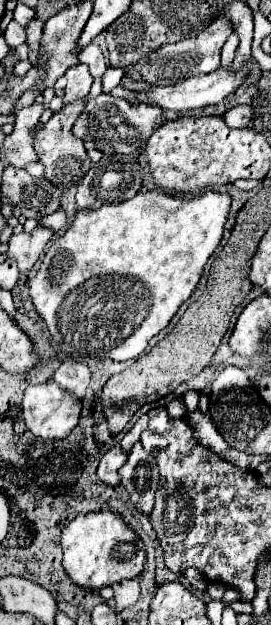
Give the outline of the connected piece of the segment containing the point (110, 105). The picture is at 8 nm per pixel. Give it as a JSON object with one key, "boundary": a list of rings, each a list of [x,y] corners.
{"boundary":[[[100,94],[100,96],[96,96],[96,100],[90,100],[84,106],[84,112],[80,114],[78,122],[74,124],[74,134],[78,134],[78,138],[82,138],[82,140],[98,138],[102,144],[114,148],[120,154],[132,154],[136,148],[140,148],[152,136],[152,132],[162,122],[164,122],[164,116],[162,116],[162,110],[158,110],[158,106],[134,106],[122,98],[114,98],[110,94]]]}

